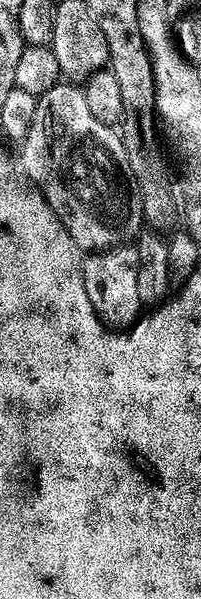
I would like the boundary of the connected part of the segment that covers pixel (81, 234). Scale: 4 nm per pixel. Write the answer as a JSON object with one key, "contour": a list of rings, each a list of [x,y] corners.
{"contour":[[[58,84],[39,95],[31,132],[20,143],[20,169],[32,180],[47,204],[57,213],[63,228],[81,252],[102,252],[128,246],[142,233],[145,226],[143,204],[135,184],[135,172],[127,160],[120,133],[114,127],[95,120],[87,105],[84,89],[77,84]]]}

